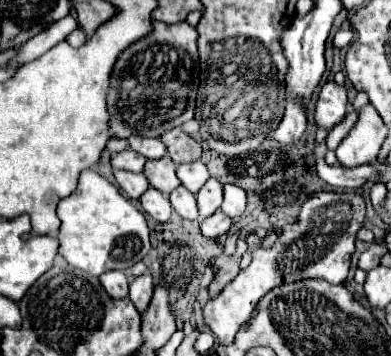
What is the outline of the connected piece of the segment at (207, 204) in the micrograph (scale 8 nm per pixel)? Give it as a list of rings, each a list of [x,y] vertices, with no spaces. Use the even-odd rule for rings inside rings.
[[[208,179],[196,197],[198,197],[200,219],[206,219],[212,213],[216,213],[216,209],[222,205],[222,185],[216,179]]]

